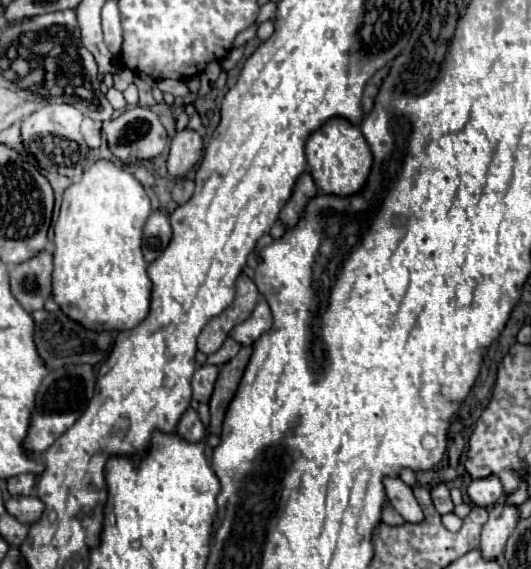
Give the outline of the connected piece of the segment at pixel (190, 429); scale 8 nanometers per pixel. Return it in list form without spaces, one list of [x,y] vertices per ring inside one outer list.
[[[187,408],[177,424],[177,434],[181,434],[189,442],[199,442],[205,438],[205,426],[199,420],[199,414],[193,408]]]

